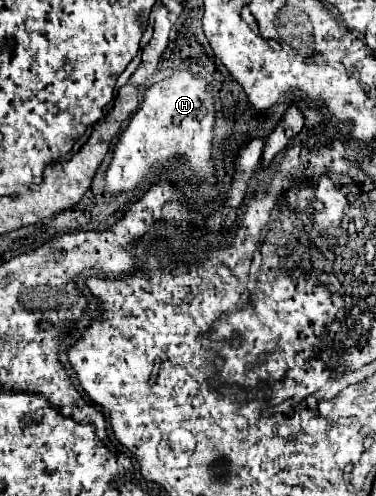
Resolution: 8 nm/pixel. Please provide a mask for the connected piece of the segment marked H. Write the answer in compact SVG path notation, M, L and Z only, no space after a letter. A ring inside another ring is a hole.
M178 70L170 78L164 78L162 82L150 86L144 94L140 110L132 116L126 132L118 140L114 148L114 158L110 162L110 168L106 172L106 190L110 194L122 192L122 190L134 190L136 180L142 180L150 172L150 162L166 162L174 156L182 156L188 160L190 168L202 174L210 184L214 184L214 166L212 166L212 126L214 126L214 112L208 108L212 106L212 96L208 92L206 80L200 76L192 76L188 70Z

